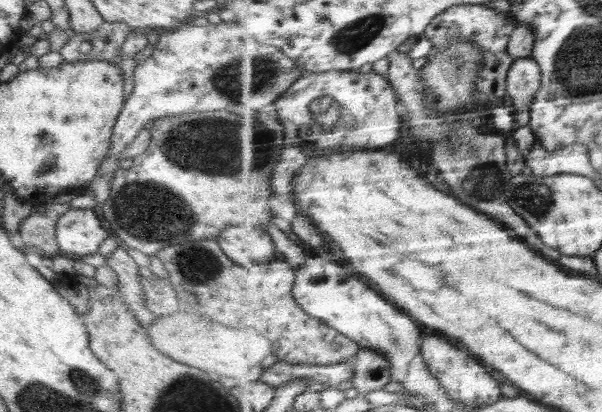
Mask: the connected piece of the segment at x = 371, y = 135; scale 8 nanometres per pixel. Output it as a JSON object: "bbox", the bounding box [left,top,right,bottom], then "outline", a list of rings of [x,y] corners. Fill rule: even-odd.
{"bbox":[272,69,402,151],"outline":[[[370,69],[327,71],[324,73],[306,73],[296,85],[287,91],[272,108],[278,113],[285,125],[298,127],[301,140],[315,143],[316,147],[328,148],[328,151],[370,150],[374,147],[386,147],[402,137],[402,119],[396,109],[398,91],[392,81]],[[321,97],[331,97],[341,109],[341,116],[331,133],[326,134],[324,127],[316,122],[313,107],[320,103]]]}

